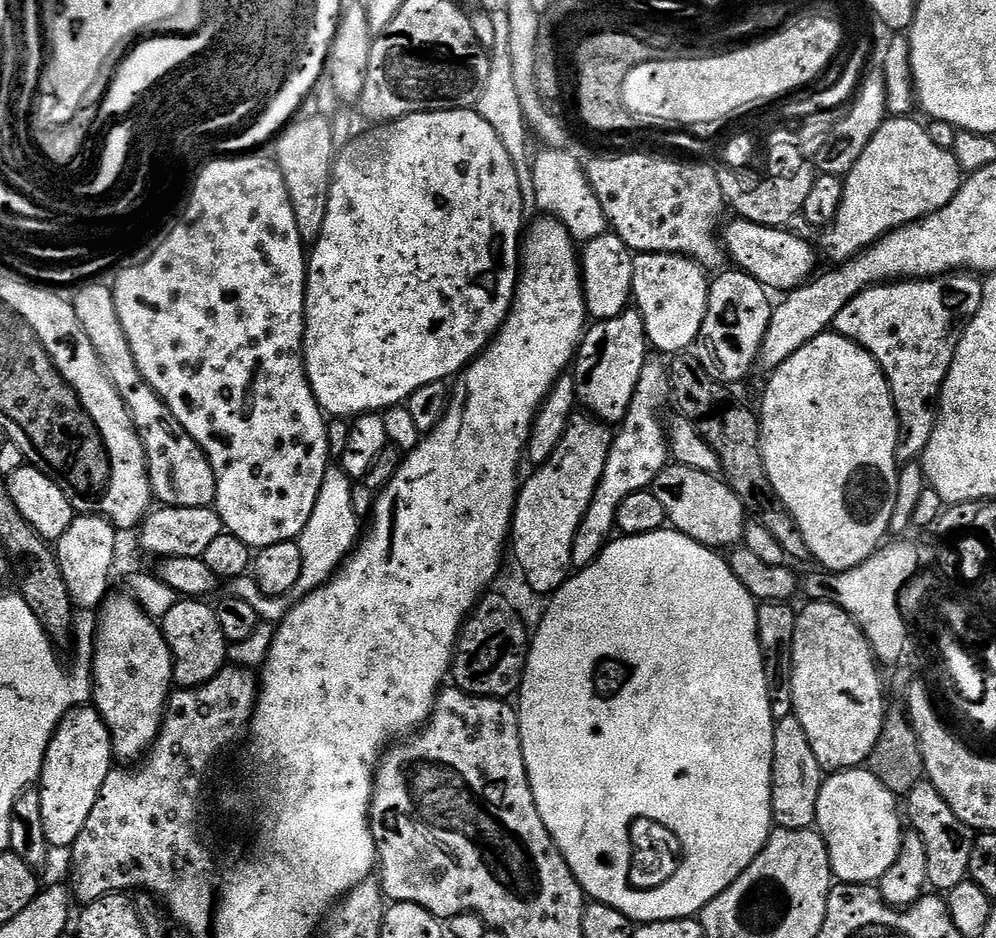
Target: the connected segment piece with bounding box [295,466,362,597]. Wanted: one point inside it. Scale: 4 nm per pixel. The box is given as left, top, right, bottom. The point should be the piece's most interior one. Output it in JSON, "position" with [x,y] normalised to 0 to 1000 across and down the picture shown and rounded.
{"position":[327,577]}

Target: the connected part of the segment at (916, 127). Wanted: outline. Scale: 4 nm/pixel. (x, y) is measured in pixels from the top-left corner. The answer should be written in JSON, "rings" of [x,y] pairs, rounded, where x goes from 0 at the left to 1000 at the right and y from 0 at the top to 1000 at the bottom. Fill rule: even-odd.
{"rings":[[[911,123],[889,127],[888,133],[880,140],[878,147],[873,147],[873,151],[869,151],[869,160],[865,160],[861,173],[857,173],[855,180],[846,189],[847,206],[845,207],[845,217],[841,220],[839,235],[822,248],[822,268],[825,270],[826,276],[828,273],[829,276],[835,277],[831,279],[834,279],[836,283],[846,281],[848,277],[857,275],[861,270],[867,268],[868,264],[872,264],[874,260],[881,260],[886,253],[890,249],[894,249],[899,243],[905,243],[911,239],[916,239],[920,235],[925,235],[934,228],[938,228],[942,224],[946,224],[946,220],[950,220],[958,211],[958,207],[965,200],[968,193],[968,182],[958,162],[952,158],[941,156],[940,152],[934,148],[931,135],[929,135],[927,131],[924,133],[922,129],[916,127],[917,126],[913,126]]]}

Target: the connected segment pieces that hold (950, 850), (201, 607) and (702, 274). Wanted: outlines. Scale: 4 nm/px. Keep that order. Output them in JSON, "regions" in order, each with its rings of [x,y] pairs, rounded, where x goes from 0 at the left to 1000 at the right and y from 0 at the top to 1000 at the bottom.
{"regions":[[[[931,829],[924,833],[918,842],[914,842],[910,850],[910,874],[914,877],[915,886],[920,887],[930,898],[930,928],[932,929],[932,941],[941,952],[951,953],[958,945],[962,945],[968,938],[973,937],[974,906],[978,906],[978,898],[981,888],[942,846],[942,842]]],[[[201,638],[178,639],[163,660],[163,673],[173,694],[173,719],[181,733],[198,733],[211,727],[226,710],[231,688],[219,667],[216,647]]],[[[645,269],[635,274],[638,332],[647,341],[647,355],[656,372],[670,377],[690,375],[698,368],[711,329],[712,291],[688,273]]]]}

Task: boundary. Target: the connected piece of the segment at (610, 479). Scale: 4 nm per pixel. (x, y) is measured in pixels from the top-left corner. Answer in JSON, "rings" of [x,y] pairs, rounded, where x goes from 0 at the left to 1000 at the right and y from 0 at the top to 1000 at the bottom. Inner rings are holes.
{"rings":[[[648,386],[645,390],[633,437],[617,457],[612,484],[608,488],[608,501],[604,501],[604,510],[592,535],[592,544],[588,544],[576,574],[575,607],[590,606],[601,595],[602,587],[615,575],[620,539],[624,539],[626,533],[633,531],[633,527],[654,521],[661,505],[665,505],[665,501],[673,494],[669,452],[668,449],[663,449],[663,438],[666,437],[667,430],[672,430],[673,426],[671,394],[666,387],[655,387]]]}

